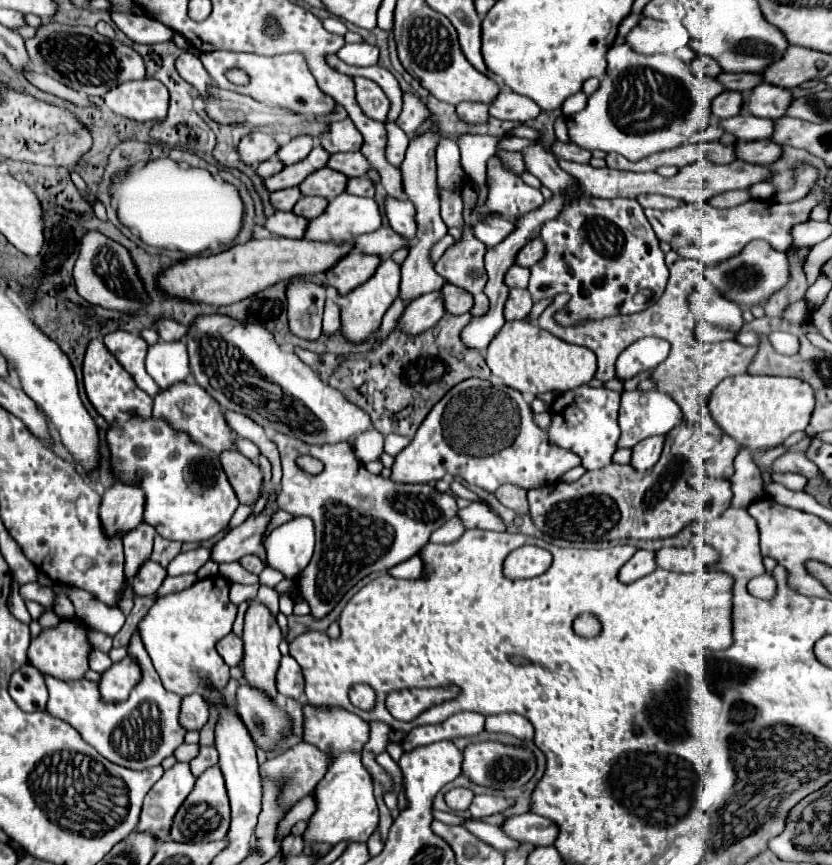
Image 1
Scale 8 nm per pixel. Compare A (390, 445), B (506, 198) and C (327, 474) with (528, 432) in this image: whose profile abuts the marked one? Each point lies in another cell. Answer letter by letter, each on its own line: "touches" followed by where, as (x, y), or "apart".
A: touches (403, 448)
B: apart
C: touches (409, 483)

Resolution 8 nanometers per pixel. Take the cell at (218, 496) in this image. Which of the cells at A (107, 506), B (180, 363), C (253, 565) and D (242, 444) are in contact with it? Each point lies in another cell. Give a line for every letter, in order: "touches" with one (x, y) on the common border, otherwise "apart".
A: touches (144, 498)
B: apart
C: apart
D: apart

